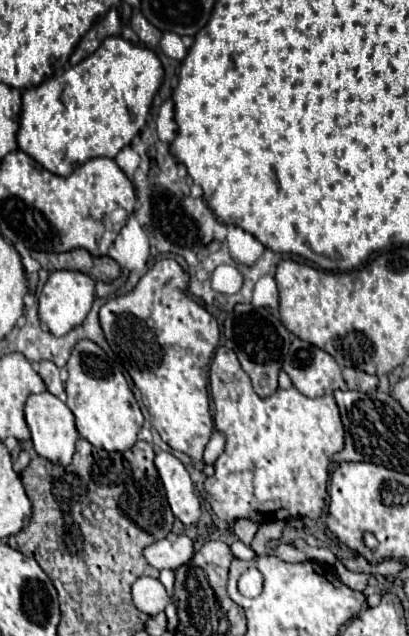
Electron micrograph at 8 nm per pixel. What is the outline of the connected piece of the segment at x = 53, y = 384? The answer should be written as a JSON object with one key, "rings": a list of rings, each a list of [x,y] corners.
{"rings":[[[42,360],[38,364],[38,374],[42,376],[48,392],[52,392],[54,396],[58,396],[62,402],[66,402],[66,392],[64,392],[64,382],[60,380],[60,370],[56,368],[56,364]]]}

